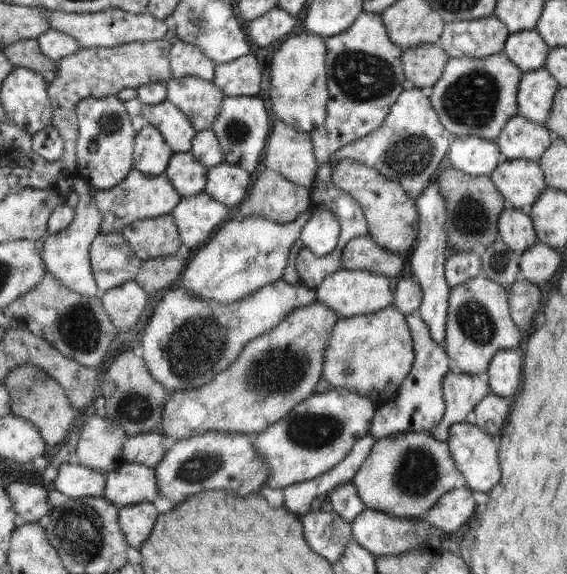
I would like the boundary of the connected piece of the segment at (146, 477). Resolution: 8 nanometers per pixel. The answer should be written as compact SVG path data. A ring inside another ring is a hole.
M125 461L117 470L105 474L103 497L118 508L154 502L160 496L154 468Z

